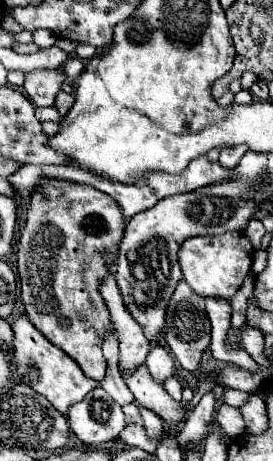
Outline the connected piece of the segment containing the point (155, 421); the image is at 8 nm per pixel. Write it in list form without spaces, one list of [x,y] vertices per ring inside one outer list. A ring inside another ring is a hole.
[[[138,405],[138,411],[140,411],[140,415],[142,415],[142,421],[144,421],[144,429],[146,429],[146,433],[148,433],[150,437],[160,435],[162,429],[164,429],[164,419],[162,419],[160,415],[156,415],[154,411],[142,407],[142,405]]]

